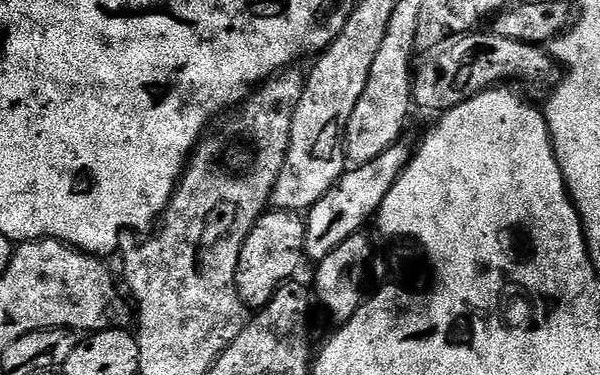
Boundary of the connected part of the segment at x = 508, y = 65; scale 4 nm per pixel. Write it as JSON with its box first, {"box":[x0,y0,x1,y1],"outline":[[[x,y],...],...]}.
{"box":[412,32,560,112],"outline":[[[482,32],[445,38],[421,51],[412,70],[412,102],[417,109],[419,106],[422,110],[445,112],[499,84],[523,82],[531,90],[531,95],[545,95],[558,85],[560,67],[549,49],[524,44],[520,40],[507,40],[505,36],[496,36],[493,32],[478,33]]]}

